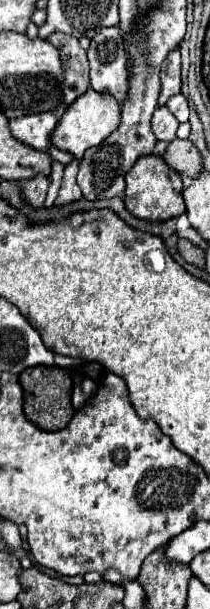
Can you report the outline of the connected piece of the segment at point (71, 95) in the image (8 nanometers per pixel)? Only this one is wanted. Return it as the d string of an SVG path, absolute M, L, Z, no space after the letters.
M53 32L47 38L55 48L61 50L61 60L65 66L65 88L63 88L63 106L69 106L89 88L89 64L85 50L81 48L75 36Z

